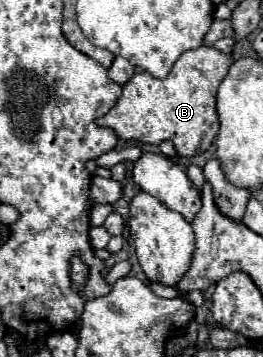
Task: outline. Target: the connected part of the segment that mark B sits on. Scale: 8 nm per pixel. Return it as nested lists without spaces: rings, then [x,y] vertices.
[[[202,45],[182,53],[164,79],[156,79],[150,73],[136,73],[122,87],[118,103],[96,119],[96,125],[110,127],[122,141],[142,141],[150,145],[172,141],[178,157],[200,155],[212,145],[218,133],[216,89],[226,77],[230,63],[230,55],[224,55],[210,45]]]

